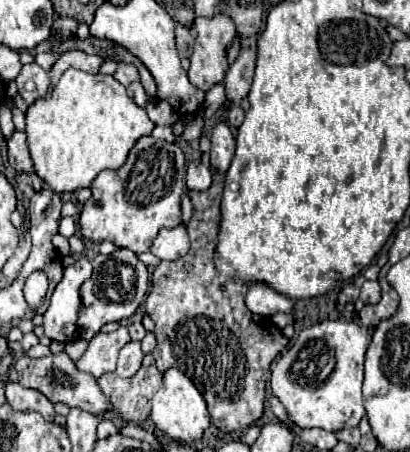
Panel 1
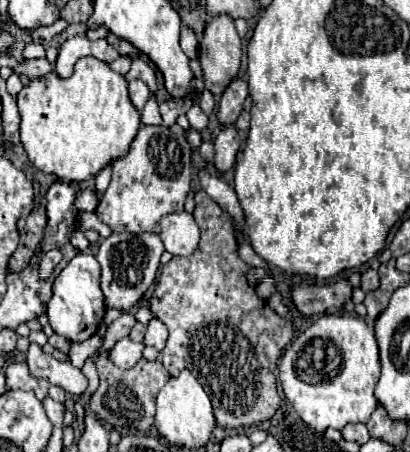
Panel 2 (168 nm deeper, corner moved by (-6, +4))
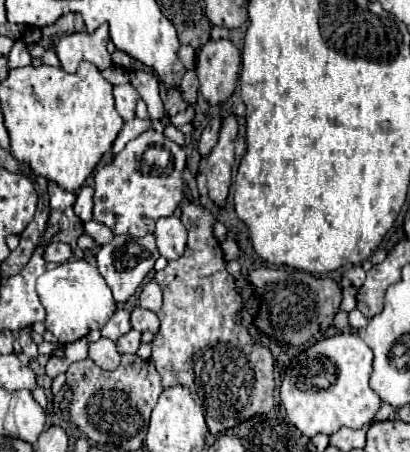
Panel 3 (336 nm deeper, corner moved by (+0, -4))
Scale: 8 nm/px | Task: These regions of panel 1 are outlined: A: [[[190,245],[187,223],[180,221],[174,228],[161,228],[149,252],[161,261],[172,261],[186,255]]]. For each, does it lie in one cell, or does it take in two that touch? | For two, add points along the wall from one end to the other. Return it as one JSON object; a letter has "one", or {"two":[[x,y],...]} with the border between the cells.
{"A":"one"}

